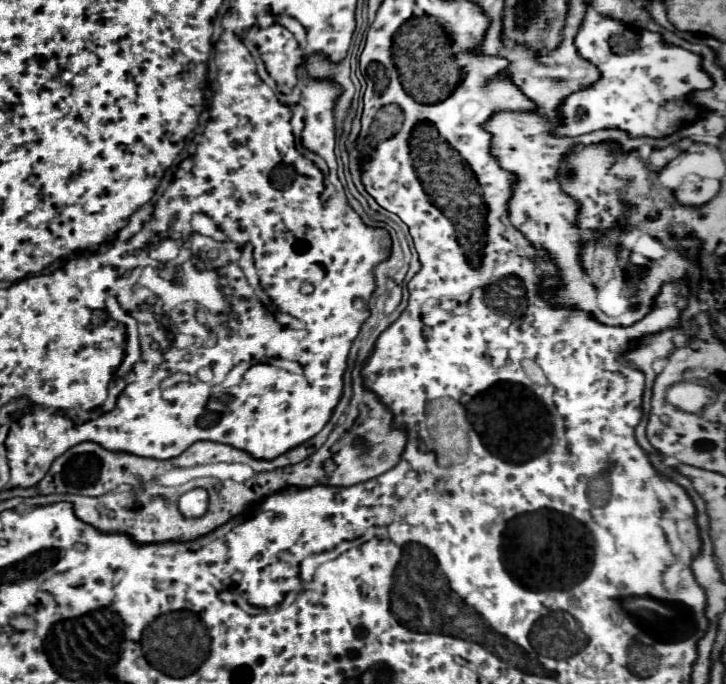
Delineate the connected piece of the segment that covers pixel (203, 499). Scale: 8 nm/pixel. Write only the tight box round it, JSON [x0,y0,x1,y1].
[178,489,208,518]

